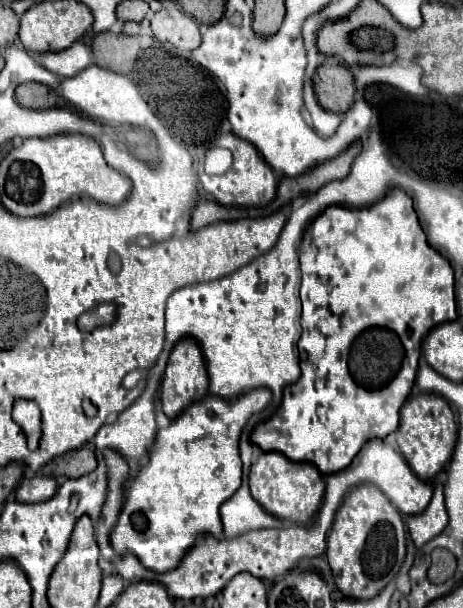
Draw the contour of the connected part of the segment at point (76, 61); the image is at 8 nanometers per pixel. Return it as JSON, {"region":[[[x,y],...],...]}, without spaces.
{"region":[[[79,40],[61,52],[43,52],[43,54],[29,52],[29,54],[31,58],[35,58],[37,64],[41,64],[45,70],[53,72],[59,78],[75,76],[77,72],[81,72],[91,64],[91,50]]]}

